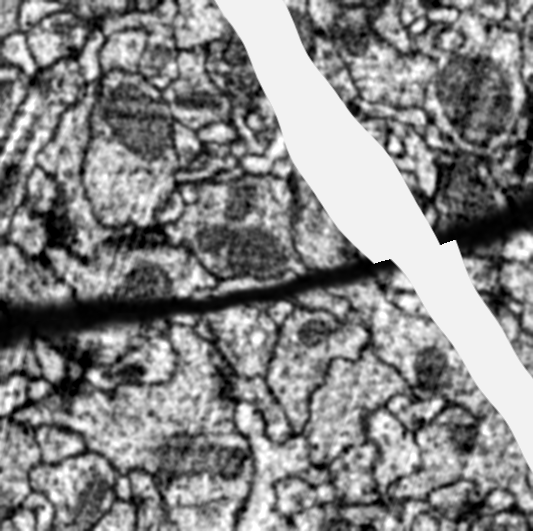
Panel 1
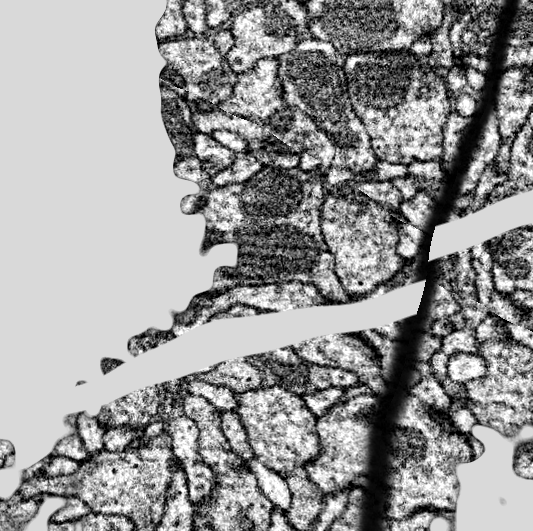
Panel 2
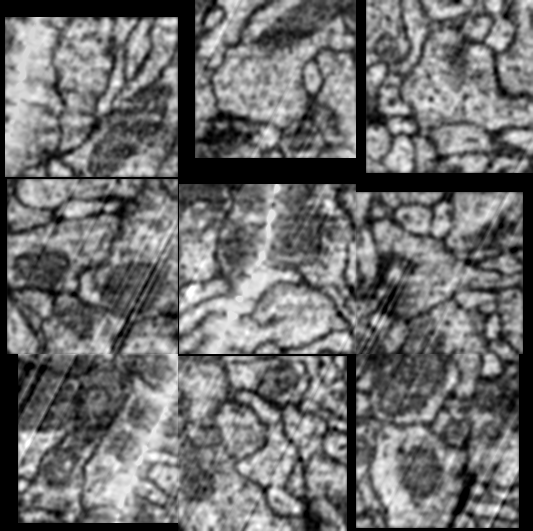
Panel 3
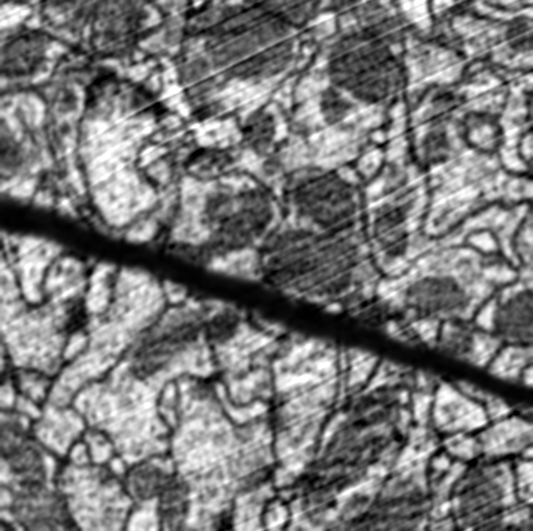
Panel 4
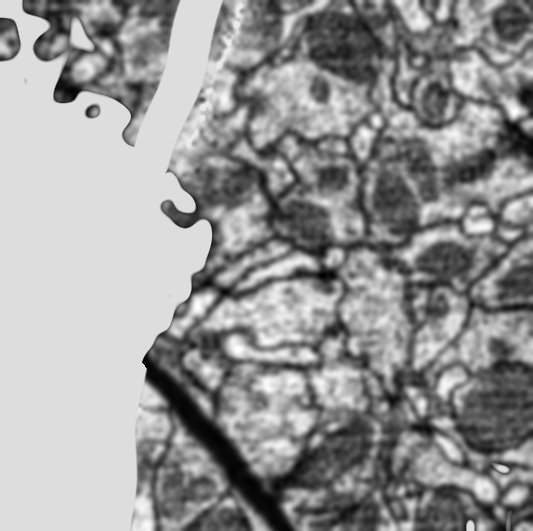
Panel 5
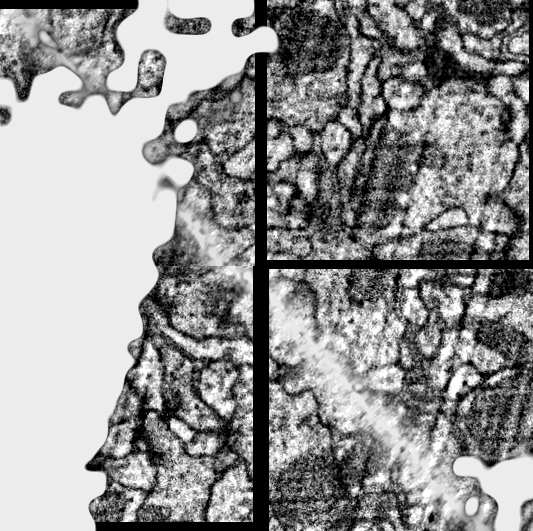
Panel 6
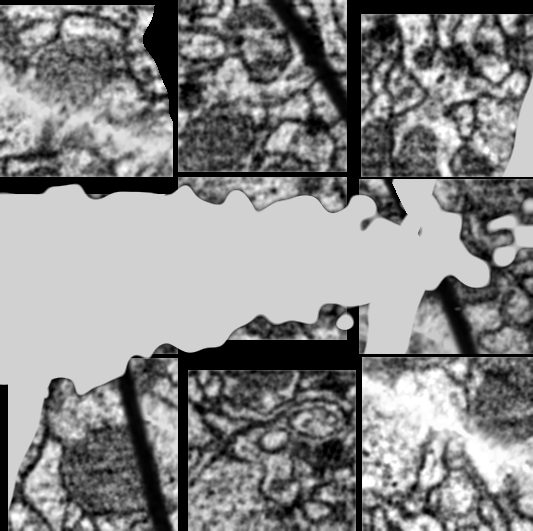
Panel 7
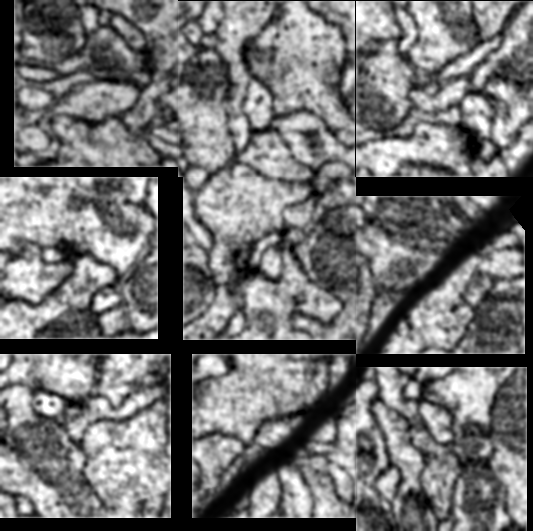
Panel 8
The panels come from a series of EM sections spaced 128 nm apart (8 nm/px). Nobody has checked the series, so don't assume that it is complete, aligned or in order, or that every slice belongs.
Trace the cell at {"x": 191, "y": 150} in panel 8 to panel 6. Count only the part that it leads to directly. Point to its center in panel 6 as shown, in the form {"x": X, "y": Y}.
{"x": 306, "y": 83}

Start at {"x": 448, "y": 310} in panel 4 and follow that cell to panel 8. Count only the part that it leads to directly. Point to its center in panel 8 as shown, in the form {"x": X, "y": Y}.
{"x": 26, "y": 278}

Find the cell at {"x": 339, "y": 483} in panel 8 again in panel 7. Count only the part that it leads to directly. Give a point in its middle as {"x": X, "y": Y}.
{"x": 465, "y": 113}

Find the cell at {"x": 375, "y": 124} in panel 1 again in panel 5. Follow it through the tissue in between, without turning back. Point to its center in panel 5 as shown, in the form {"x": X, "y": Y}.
{"x": 210, "y": 212}

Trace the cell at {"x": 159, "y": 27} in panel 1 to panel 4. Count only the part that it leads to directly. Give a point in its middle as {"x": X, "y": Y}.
{"x": 428, "y": 64}

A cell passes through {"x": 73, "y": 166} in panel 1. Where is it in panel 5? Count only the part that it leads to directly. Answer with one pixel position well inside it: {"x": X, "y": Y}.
{"x": 532, "y": 128}

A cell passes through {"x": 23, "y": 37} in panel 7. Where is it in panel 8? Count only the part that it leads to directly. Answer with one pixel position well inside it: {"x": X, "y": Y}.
{"x": 45, "y": 404}

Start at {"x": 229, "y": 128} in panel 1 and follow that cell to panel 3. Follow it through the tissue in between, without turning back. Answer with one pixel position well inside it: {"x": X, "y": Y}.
{"x": 158, "y": 457}

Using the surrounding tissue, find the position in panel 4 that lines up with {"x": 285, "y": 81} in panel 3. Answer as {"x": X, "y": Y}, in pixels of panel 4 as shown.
{"x": 143, "y": 412}

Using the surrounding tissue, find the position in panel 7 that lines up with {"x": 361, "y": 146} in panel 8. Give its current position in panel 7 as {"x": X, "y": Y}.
{"x": 276, "y": 97}

